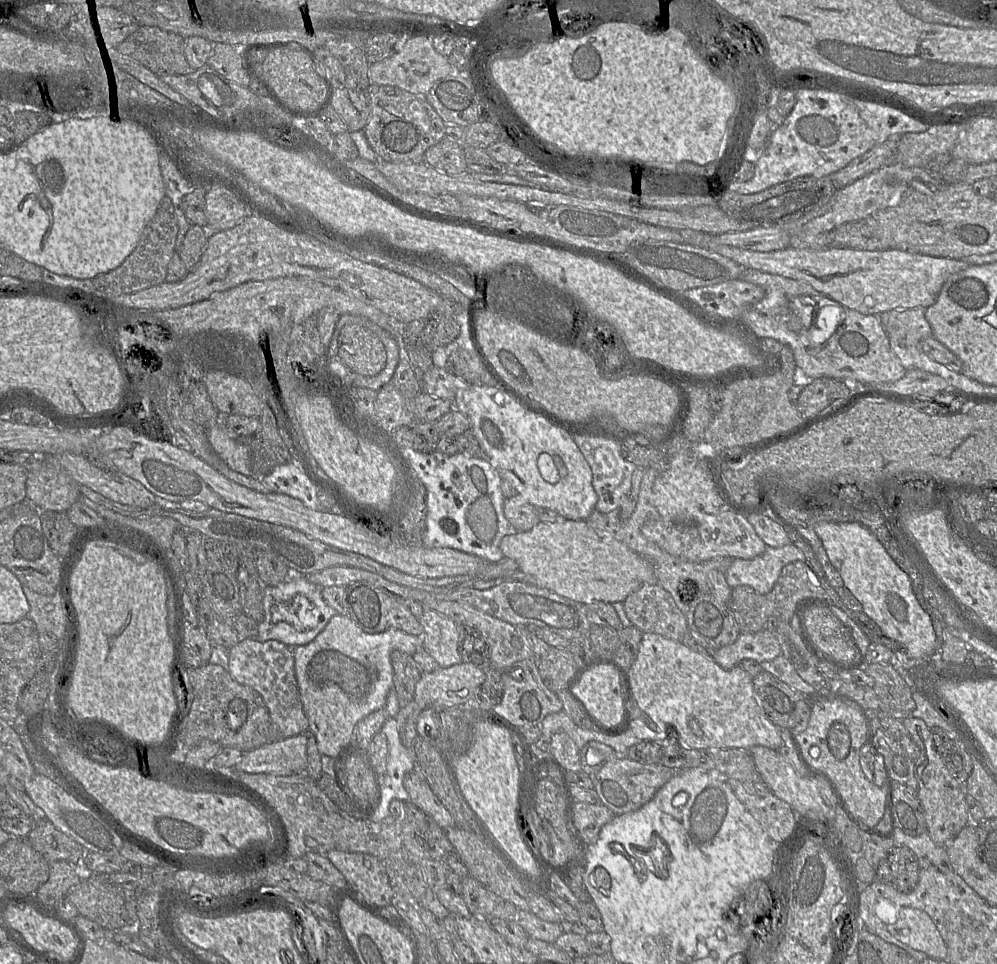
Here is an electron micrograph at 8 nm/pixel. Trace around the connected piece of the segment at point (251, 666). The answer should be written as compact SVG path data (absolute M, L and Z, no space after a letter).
M245 639L228 651L232 678L261 695L274 726L274 741L308 732L308 719L300 698L292 649L277 640L259 642L256 639Z

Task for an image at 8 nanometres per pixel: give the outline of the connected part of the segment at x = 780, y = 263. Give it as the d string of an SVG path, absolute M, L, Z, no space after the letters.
M691 229L679 230L683 243L722 255L744 269L755 269L810 284L815 290L840 304L865 315L881 314L893 309L928 308L953 274L970 265L960 259L932 257L902 250L866 251L846 247L826 250L782 250L756 252L723 245L717 235Z

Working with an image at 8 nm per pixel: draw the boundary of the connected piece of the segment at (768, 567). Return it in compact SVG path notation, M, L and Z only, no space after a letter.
M793 543L780 548L767 546L763 554L753 559L735 558L725 579L730 588L749 586L759 594L768 594L784 566L795 561L806 562L806 557Z

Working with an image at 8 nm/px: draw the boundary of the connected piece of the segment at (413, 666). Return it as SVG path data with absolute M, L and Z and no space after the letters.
M394 650L390 654L390 660L394 690L402 706L414 699L416 684L421 678L422 671L414 661L413 655L402 651Z

